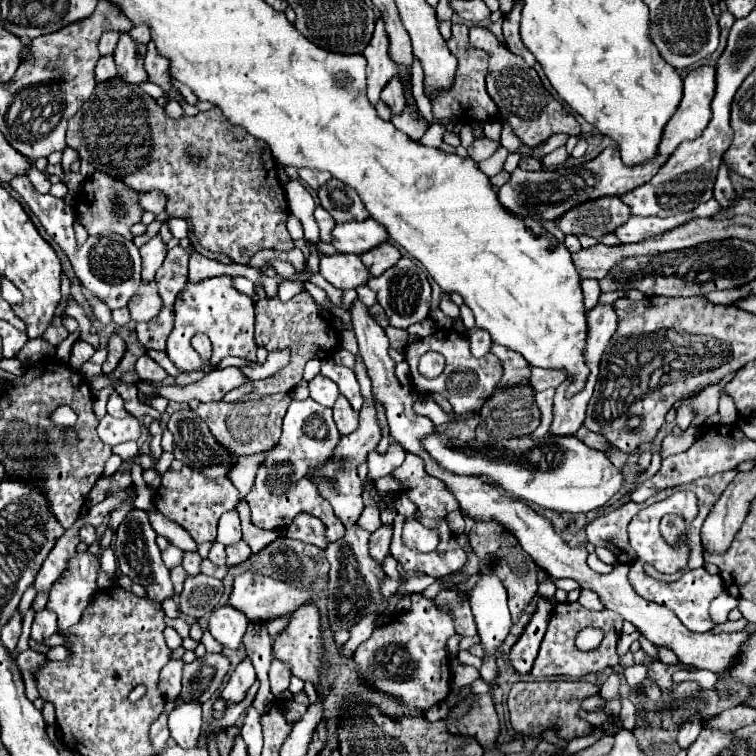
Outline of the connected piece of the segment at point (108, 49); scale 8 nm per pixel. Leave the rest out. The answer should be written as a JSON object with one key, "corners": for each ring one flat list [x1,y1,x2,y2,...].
{"corners":[[106,32,106,34,102,34,100,44,98,44,100,54,112,54,116,44,118,44,118,40,120,40,120,32]]}

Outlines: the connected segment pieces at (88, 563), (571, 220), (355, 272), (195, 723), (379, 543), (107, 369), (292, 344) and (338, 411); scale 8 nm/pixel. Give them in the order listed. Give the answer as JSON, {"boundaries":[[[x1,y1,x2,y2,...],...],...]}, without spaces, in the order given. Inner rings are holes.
{"boundaries":[[[90,552,76,554,70,560,68,570,56,580,50,590,46,608,54,610,58,616,58,630,68,630,82,618,82,612,88,608,90,598,98,592,98,556]],[[602,196,598,200,588,200,586,204,578,204,576,208,572,208,570,212,564,212,558,220,554,220,554,224,564,232,564,234,588,234,592,238,600,238,608,232,614,232,620,224,624,224,630,216,630,208,626,208,626,204,618,198,618,196]],[[322,254,320,258,320,274,336,288,358,288,360,284,366,284,370,278,370,272,360,262,360,256,348,256,348,254]],[[180,702,168,714,170,736,182,748,194,748,196,746,198,736,200,736,200,724,202,724,202,708,198,704]],[[382,524,376,532,372,532,372,536,370,536,370,556,376,562,382,562,384,556,388,554,392,532,394,532,392,526,386,526,386,524]],[[118,332,110,334,110,338,108,338,108,358,106,358,106,362,102,364,102,372,104,372,104,374,110,374,110,372,116,368,118,360,124,356,124,350,126,350,126,344,124,344,124,340,120,338,120,334,118,334]],[[300,292,288,302,280,302,276,298,264,298,255,303,255,340,258,346,265,347,268,351,275,349,275,345,281,345,286,342,286,346,292,350,290,364,276,372,270,378,264,380,252,380,240,388,235,388,228,392,223,401,231,403,236,402,244,394,276,394,276,392,290,392,300,380,304,372,304,364,310,358,330,358,334,350,338,350,338,332,330,322,326,322,316,308,314,298,308,292]],[[344,396,336,400,336,406,333,407,333,419,340,430,340,434,350,434,354,428,358,428,358,412,354,412]]]}

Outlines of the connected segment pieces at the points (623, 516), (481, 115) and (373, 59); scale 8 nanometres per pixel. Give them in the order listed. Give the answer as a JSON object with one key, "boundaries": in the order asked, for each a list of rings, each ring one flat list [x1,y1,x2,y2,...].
{"boundaries":[[[610,512,606,516,596,518,586,526,586,536,592,546,606,546,616,554,620,562,634,562,636,556,630,548,628,539,628,522,636,512]],[[454,24,452,26,452,36,450,36,450,40,446,44,448,44,450,52,458,60,458,72,454,76,454,88,450,88,450,92,446,92,446,96,438,96,438,100,434,100,434,104,432,104,432,116,436,120,462,118,462,122,466,122,466,124,470,124,470,122,486,122,490,118,498,118,502,122,502,138,500,138,500,144,508,152,520,150,524,144,518,140,518,136,514,134,514,130,510,128,510,124,502,118,500,108,488,96,486,86,484,86,484,72,488,68,490,54,488,52,482,52,482,50,478,50,474,46,470,46,470,42,468,42,468,28,464,24]],[[378,18,374,36,364,50,364,56,368,60,368,98,372,104,380,100,380,90,394,76,394,60,390,60,388,48,390,40,386,36,386,24,382,24,382,18]]]}

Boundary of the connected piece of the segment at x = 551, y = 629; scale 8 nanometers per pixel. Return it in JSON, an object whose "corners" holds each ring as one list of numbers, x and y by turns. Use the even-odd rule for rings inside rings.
{"corners":[[564,602,564,604,556,604,554,608,554,614,548,622,548,630,544,634,544,640,542,640,542,646,540,646,540,652,538,652,538,658,534,662,534,668,532,668,532,676,540,678,540,676,570,676,570,678,582,678,590,672,600,672,600,670,606,670,606,668,614,668,618,664,618,654,616,654,616,642,622,634,622,616,618,616,616,612,610,612,610,610,586,610,582,608,578,602],[588,626,594,626,594,628,600,628,604,632,604,638,602,638,602,644,594,650,578,650,576,648,576,634]]}

